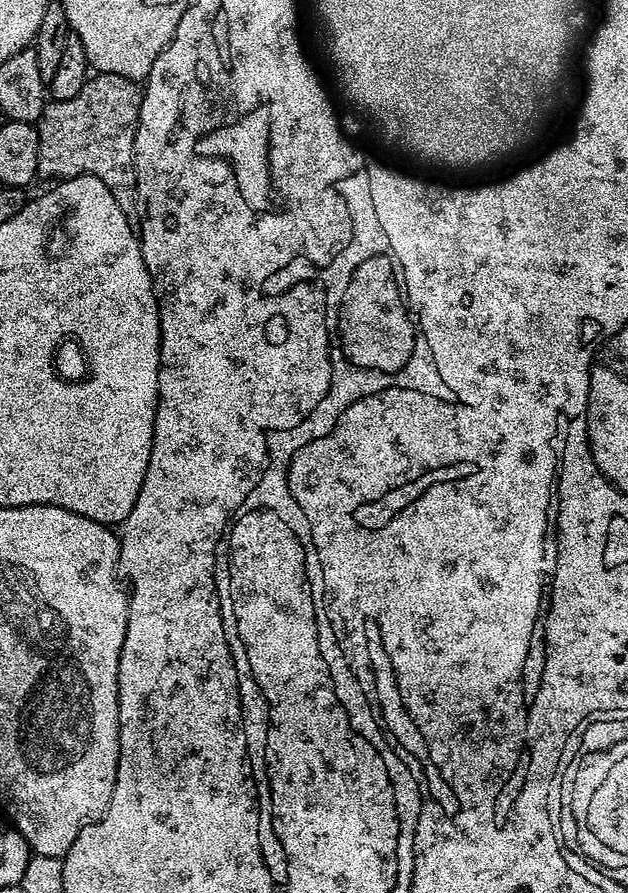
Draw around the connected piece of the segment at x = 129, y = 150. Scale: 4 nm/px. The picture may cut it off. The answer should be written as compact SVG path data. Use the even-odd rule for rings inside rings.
M101 72L93 75L82 86L82 90L74 98L69 100L52 100L45 103L44 113L40 115L38 127L40 129L40 172L43 175L56 176L60 180L71 180L74 176L97 176L99 180L104 181L104 185L112 189L114 198L118 202L118 206L129 218L135 217L138 212L138 197L136 195L136 127L140 121L140 107L144 102L144 94L141 85L135 80L126 78L122 74L110 74L109 72Z

